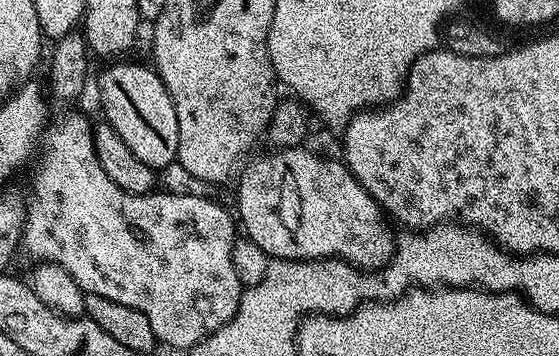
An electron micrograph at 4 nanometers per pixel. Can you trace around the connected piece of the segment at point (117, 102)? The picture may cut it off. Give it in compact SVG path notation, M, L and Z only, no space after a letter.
M116 61L113 67L108 67L100 75L100 103L104 106L103 118L106 122L114 128L118 133L118 137L122 137L122 141L126 141L126 145L130 145L130 153L134 153L134 157L138 157L139 161L145 162L146 165L153 169L160 169L160 167L168 167L177 162L176 154L178 153L178 117L174 113L174 101L170 97L170 93L166 89L166 85L156 74L151 66L143 67L140 63L120 63L124 61Z

